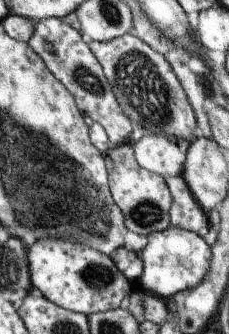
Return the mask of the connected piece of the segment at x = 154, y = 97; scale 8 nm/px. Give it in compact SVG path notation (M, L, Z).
M124 34L107 42L93 41L89 46L103 67L121 108L134 124L152 129L158 136L173 142L176 142L175 137L190 139L191 143L196 139L198 132L194 131L194 110L180 81L162 54L131 34Z

